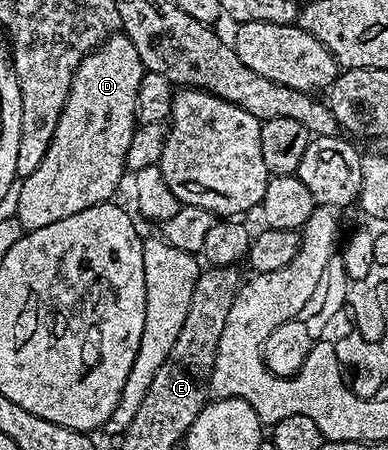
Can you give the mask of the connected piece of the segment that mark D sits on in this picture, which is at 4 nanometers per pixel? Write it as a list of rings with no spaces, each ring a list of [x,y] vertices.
[[[121,31],[110,34],[102,44],[96,46],[82,60],[80,67],[74,73],[72,87],[68,91],[68,99],[64,103],[64,111],[60,111],[60,123],[56,123],[56,131],[52,135],[52,143],[48,143],[48,151],[44,151],[44,159],[40,159],[40,167],[36,167],[36,171],[32,171],[32,175],[21,178],[20,181],[20,193],[16,198],[16,204],[18,204],[16,216],[26,231],[39,229],[40,227],[48,227],[52,223],[56,223],[60,219],[68,219],[68,215],[76,215],[88,207],[105,205],[113,198],[110,196],[117,191],[118,184],[122,181],[122,176],[128,173],[126,156],[128,155],[128,147],[131,146],[136,122],[138,121],[138,92],[140,91],[143,72],[140,55],[136,52],[136,47],[132,47],[132,39],[128,39],[125,33]]]

